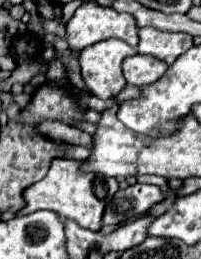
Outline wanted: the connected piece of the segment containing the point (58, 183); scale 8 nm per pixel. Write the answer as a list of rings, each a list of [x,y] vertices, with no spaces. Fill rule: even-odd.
[[[56,158],[50,164],[50,172],[40,182],[36,182],[34,186],[30,186],[24,192],[28,206],[24,206],[20,212],[32,214],[36,210],[52,210],[60,218],[68,218],[68,220],[78,222],[82,228],[100,230],[104,208],[106,208],[106,196],[114,196],[114,192],[118,192],[116,178],[106,178],[106,176],[98,176],[92,172],[80,172],[78,160]]]

